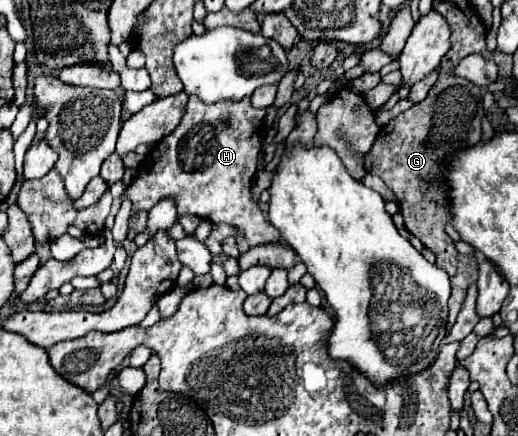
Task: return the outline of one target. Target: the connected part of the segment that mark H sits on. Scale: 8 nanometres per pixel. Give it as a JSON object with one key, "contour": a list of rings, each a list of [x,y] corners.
{"contour":[[[188,99],[176,131],[148,153],[146,161],[140,165],[136,181],[126,189],[126,195],[132,201],[132,211],[148,211],[158,201],[174,197],[178,217],[196,215],[212,223],[228,223],[236,227],[240,231],[240,253],[246,253],[260,243],[280,241],[278,229],[272,227],[252,199],[252,179],[262,149],[262,117],[264,109],[254,109],[250,99],[212,105],[200,103],[200,99]]]}

